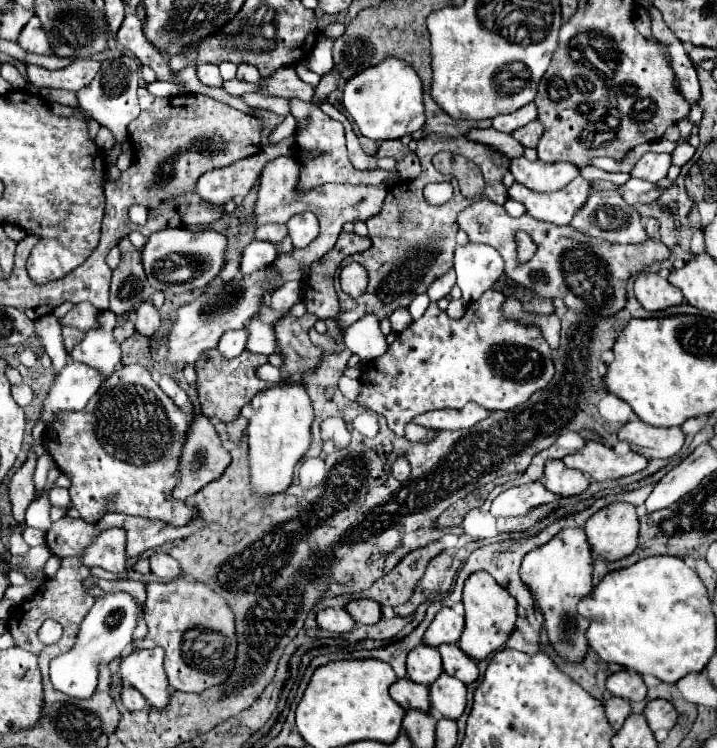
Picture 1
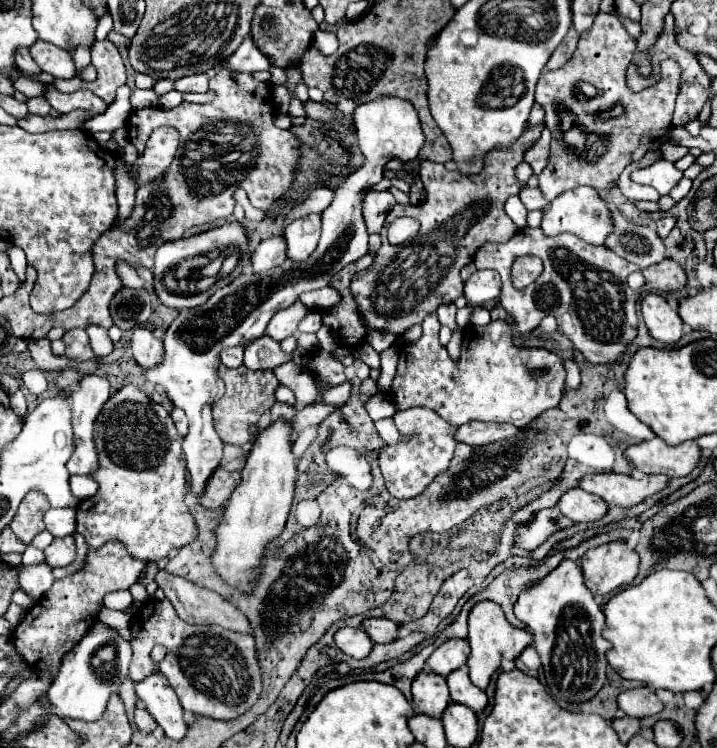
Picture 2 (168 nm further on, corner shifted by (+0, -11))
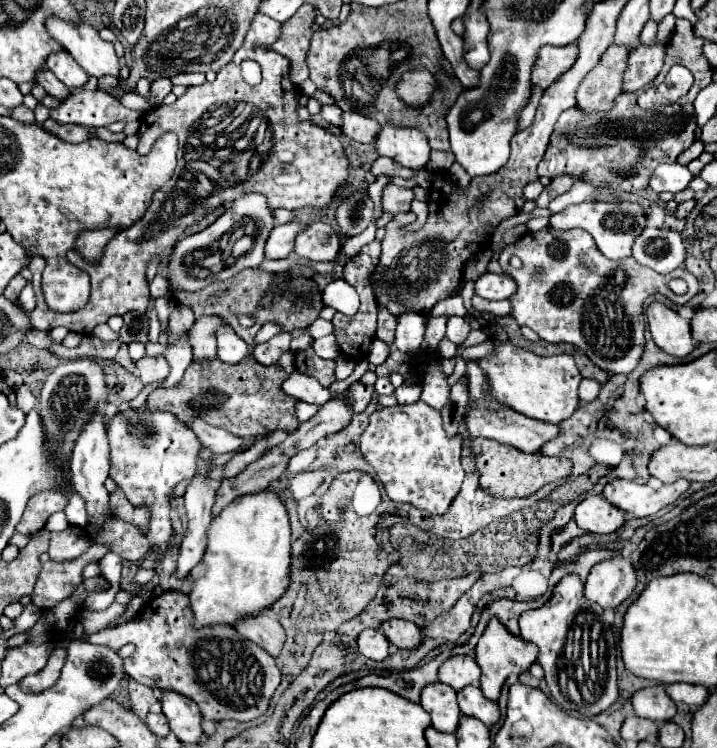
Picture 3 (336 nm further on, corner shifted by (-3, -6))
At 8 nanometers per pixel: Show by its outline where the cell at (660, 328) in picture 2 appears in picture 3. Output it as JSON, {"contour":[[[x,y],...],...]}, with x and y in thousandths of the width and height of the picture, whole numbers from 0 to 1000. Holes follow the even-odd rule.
{"contour":[[[912,404],[907,406],[901,422],[909,455],[921,468],[943,479],[957,479],[968,468],[971,460],[962,447],[962,433],[940,414],[929,412],[921,404]]]}

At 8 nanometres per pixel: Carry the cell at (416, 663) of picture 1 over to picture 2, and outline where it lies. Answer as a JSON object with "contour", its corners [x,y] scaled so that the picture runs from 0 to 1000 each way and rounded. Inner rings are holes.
{"contour":[[[587,897],[582,908],[576,908],[576,945],[601,959],[615,959],[621,945],[626,943],[626,921],[623,910],[615,902],[604,902],[604,897]]]}

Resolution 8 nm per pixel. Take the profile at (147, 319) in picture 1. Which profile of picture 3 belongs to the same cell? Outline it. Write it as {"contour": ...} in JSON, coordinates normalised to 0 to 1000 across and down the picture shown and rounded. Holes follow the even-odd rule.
{"contour":[[[201,476],[190,484],[190,492],[192,492],[192,505],[198,508],[201,516],[209,516],[209,513],[223,513],[232,508],[237,492],[234,492],[234,484],[229,481],[229,476],[220,476],[220,479],[209,479],[209,476]]]}

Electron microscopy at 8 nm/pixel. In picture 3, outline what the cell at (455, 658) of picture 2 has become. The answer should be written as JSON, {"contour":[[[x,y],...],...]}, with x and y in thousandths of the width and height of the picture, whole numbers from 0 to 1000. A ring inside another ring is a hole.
{"contour":[[[633,877],[614,890],[614,912],[630,922],[647,922],[647,917],[669,917],[669,893],[658,877]]]}

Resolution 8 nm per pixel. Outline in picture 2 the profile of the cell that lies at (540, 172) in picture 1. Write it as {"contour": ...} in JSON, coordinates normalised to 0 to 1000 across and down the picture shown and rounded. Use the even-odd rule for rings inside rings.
{"contour":[[[729,250],[727,258],[724,258],[724,263],[727,263],[729,274],[735,277],[735,282],[763,277],[763,271],[760,271],[760,261],[755,261],[752,250],[746,250],[746,253],[743,253],[743,250]]]}

